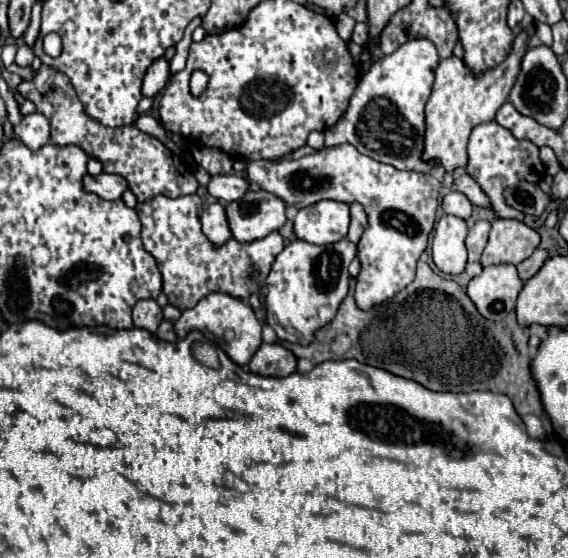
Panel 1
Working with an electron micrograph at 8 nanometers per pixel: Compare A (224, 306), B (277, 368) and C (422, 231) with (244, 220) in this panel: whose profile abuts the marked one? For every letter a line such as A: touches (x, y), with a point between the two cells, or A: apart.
A: apart
B: apart
C: touches (276, 195)

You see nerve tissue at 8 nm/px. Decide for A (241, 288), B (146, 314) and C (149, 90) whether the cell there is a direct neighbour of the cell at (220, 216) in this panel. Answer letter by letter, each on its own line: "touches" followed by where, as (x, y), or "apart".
A: touches (206, 235)
B: apart
C: apart

